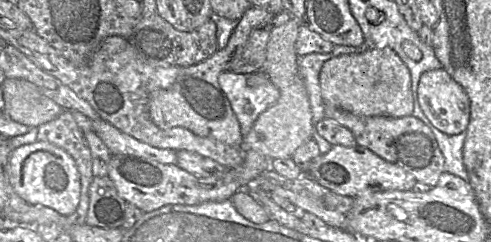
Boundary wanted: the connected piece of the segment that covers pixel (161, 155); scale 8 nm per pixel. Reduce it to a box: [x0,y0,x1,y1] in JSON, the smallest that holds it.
[92,118,176,164]

